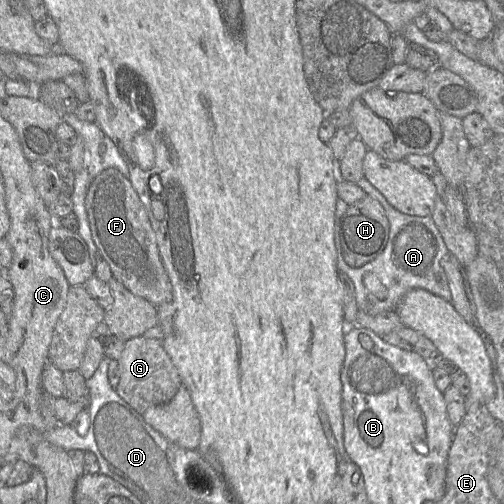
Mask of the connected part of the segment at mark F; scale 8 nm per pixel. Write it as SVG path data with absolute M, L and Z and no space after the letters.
M115 168L104 169L93 179L87 190L85 208L93 242L99 254L108 263L112 276L132 294L155 306L172 301L172 285L159 255L156 234L130 180Z

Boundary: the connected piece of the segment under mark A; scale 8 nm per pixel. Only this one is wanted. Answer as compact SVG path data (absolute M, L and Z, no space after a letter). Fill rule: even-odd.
M364 177L358 181L358 186L368 195L380 202L389 221L389 236L382 253L362 267L353 268L344 261L340 244L340 220L348 208L343 200L338 198L335 210L334 244L337 253L337 268L346 274L354 284L356 304L359 311L376 315L384 311L395 311L402 297L411 289L424 289L451 302L451 291L448 285L441 260L450 254L444 240L431 216L419 217L404 214L392 207L383 195ZM367 273L374 273L387 290L384 299L378 299L364 285L363 278Z

